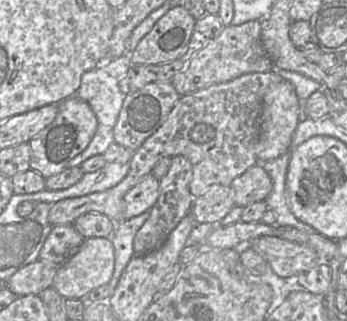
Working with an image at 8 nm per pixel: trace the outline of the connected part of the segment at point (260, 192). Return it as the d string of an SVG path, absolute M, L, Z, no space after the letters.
M256 164L236 177L230 187L235 205L244 208L252 203L265 201L272 191L273 184L261 164Z

